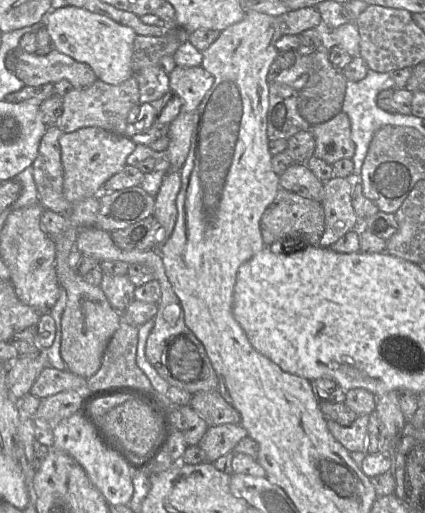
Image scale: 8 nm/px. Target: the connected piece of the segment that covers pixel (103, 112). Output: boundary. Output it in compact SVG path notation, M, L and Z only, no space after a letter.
M132 75L119 85L111 85L100 79L87 88L70 89L62 96L63 112L55 126L63 133L76 131L84 127L98 127L106 131L125 135L130 110L140 105L138 81Z

